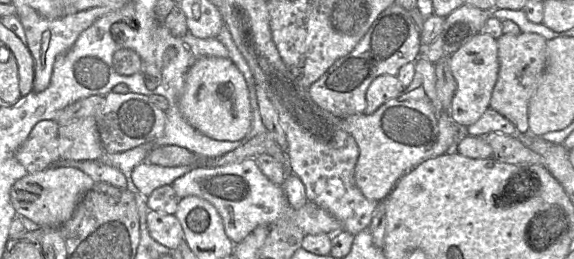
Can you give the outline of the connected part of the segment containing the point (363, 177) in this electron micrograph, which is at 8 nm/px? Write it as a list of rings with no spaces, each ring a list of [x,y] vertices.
[[[422,56],[415,61],[415,73],[411,83],[400,95],[384,103],[370,115],[357,114],[342,119],[342,128],[355,139],[359,148],[355,183],[362,194],[374,202],[385,200],[399,179],[417,165],[453,151],[461,139],[460,127],[452,120],[437,96],[435,65]]]

